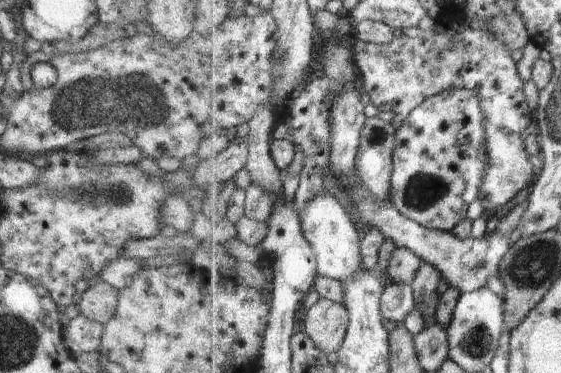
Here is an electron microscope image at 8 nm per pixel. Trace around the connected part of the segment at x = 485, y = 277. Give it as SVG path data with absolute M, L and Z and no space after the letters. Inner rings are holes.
M330 164L324 169L323 179L325 189L336 197L346 210L352 212L355 209L358 214L361 214L364 225L380 229L385 237L394 240L399 248L410 249L423 261L432 263L448 279L450 286L457 288L461 295L487 287L490 277L498 272L503 260L513 247L510 241L511 235L495 232L492 236L480 239L470 236L462 240L452 232L423 227L420 223L405 217L392 205L392 201L377 199L373 191L365 187L359 173L353 185L353 192L345 188L341 177L335 174Z

